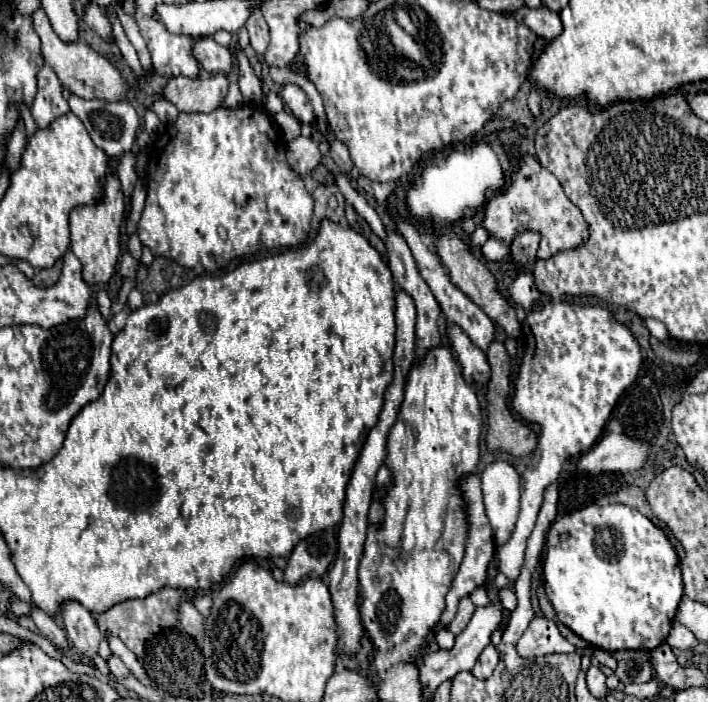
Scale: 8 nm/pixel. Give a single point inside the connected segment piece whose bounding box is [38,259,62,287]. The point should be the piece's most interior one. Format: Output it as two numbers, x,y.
49,276

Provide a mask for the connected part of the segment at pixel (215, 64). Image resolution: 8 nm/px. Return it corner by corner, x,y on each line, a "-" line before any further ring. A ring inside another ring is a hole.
202,37
196,41
194,57
212,75
216,73
228,75
232,71
232,53
228,51
228,47
218,45
212,37

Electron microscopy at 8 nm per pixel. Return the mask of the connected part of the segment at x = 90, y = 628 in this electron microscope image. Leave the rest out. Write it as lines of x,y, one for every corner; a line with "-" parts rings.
64,601
60,605
60,617
64,621
68,639
74,643
82,659
90,661
92,655
98,651
98,643
102,639
102,633
90,611
84,609
78,601

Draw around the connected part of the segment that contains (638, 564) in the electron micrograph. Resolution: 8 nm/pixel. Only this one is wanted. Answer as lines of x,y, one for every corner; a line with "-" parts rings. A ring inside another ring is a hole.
588,505
554,521
546,537
544,587
558,619
578,637
608,653
622,649
650,651
662,645
682,599
680,565
670,539
646,515
626,505
-
562,533
568,533
566,541
560,541

